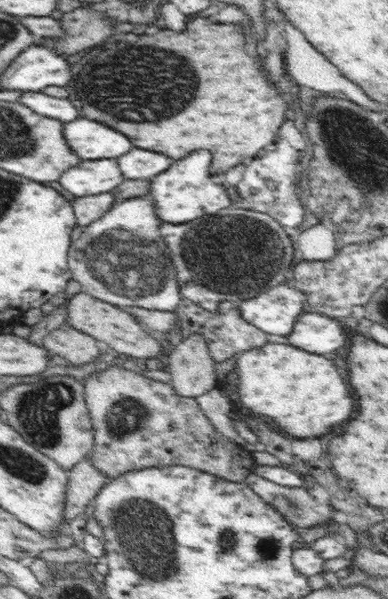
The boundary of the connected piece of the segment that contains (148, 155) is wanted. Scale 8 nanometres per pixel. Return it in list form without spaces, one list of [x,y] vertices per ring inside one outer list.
[[[133,148],[131,152],[127,152],[127,156],[119,158],[123,178],[129,180],[151,180],[171,168],[171,164],[175,164],[175,160],[171,160],[169,156],[159,152],[147,152],[141,148]]]

